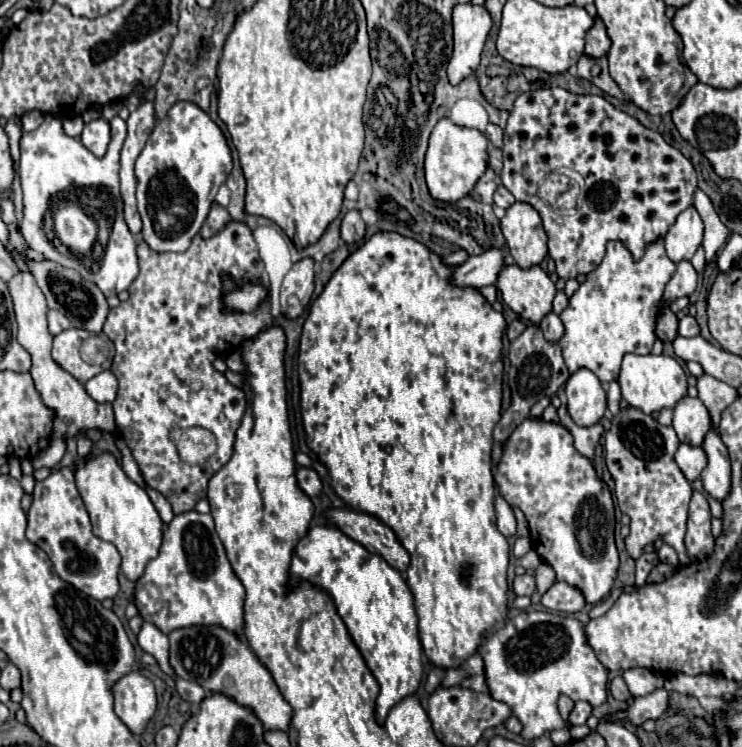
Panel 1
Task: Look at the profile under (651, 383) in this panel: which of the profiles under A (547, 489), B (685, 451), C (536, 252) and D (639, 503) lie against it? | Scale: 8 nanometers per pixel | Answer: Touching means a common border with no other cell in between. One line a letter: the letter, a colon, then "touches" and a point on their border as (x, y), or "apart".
A: apart
B: apart
C: apart
D: touches (639, 408)

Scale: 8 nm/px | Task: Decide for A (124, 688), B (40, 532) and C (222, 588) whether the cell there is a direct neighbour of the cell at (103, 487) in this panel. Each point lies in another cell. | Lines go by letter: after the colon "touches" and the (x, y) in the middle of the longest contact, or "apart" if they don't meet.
A: apart
B: touches (91, 522)
C: touches (152, 558)

